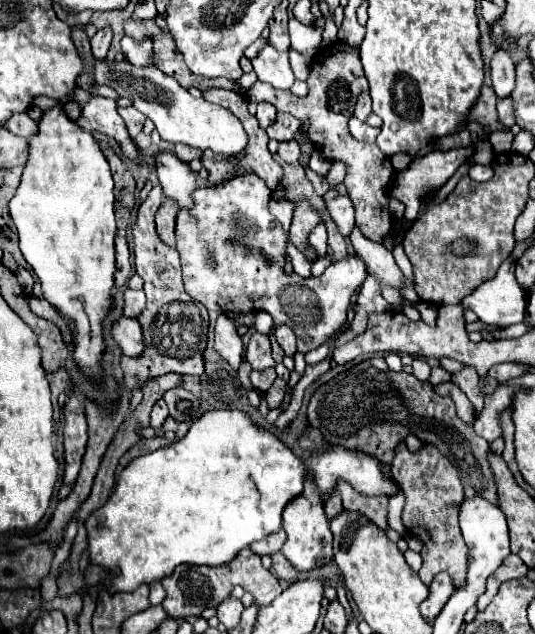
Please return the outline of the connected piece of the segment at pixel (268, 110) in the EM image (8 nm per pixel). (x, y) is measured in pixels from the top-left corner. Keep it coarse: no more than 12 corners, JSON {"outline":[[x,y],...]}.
{"outline":[[260,103],[256,119],[268,129],[276,119],[276,109],[270,103]]}

